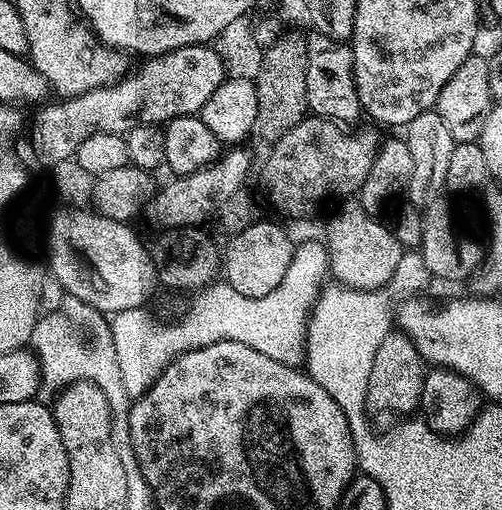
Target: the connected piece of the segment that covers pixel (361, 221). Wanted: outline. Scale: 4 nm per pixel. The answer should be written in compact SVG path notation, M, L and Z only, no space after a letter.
M346 199L326 225L324 244L330 257L329 272L335 282L349 289L377 289L389 286L396 267L400 267L403 250L393 228L382 219L364 211L358 199Z

